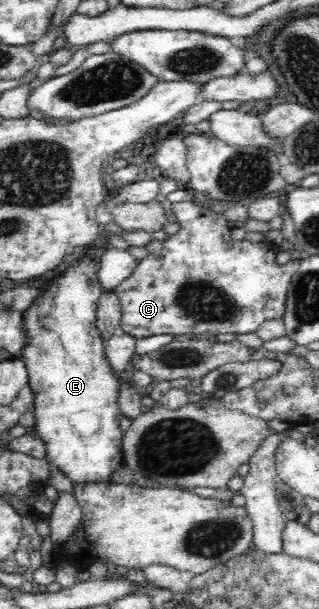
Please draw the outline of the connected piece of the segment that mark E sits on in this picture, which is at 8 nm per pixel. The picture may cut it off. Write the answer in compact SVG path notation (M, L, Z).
M84 256L57 278L37 283L43 293L24 311L24 325L27 327L28 347L20 358L29 374L27 384L32 386L36 437L43 439L46 459L53 468L71 480L72 484L101 484L112 481L113 475L125 465L122 451L124 432L121 431L122 413L118 406L117 377L104 348L96 326L96 309L102 291L97 269L91 258Z

